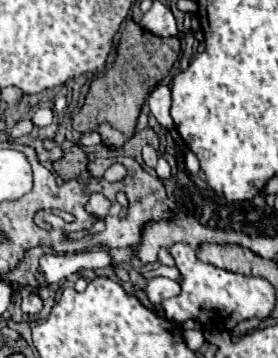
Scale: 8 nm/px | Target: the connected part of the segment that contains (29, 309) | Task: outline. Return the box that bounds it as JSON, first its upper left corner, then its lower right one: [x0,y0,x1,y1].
[20,294,42,316]

